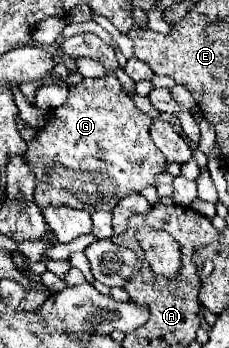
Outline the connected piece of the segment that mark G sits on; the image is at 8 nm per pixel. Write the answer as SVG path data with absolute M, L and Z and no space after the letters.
M112 72L104 78L84 78L82 84L72 86L70 98L50 112L46 126L36 132L24 156L38 176L34 200L40 210L48 206L66 206L76 210L86 208L90 214L94 210L112 210L124 196L140 192L144 186L156 186L154 176L164 172L166 164L164 154L152 144L152 138L148 136L148 116L134 106Z

